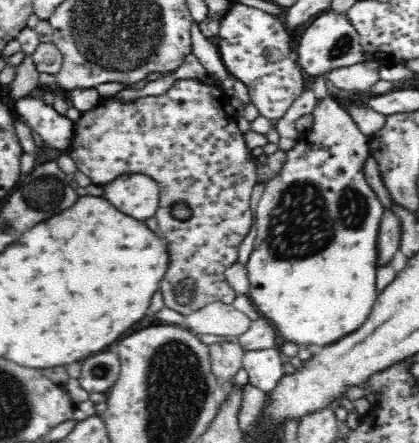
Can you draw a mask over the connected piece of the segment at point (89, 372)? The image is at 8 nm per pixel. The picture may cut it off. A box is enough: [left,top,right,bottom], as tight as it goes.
[79,352,120,394]

